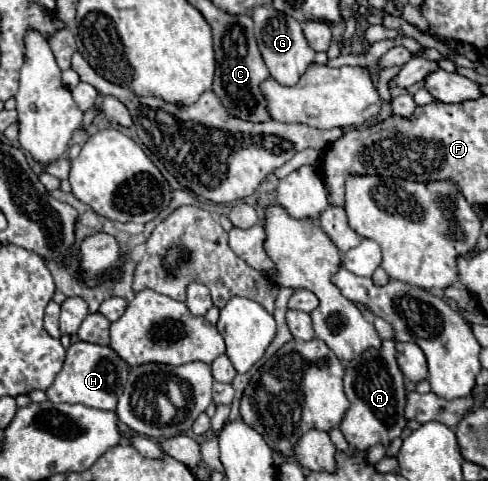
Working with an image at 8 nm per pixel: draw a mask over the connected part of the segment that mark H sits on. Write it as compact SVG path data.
M73 342L67 348L67 358L63 362L61 372L55 382L45 390L51 402L67 402L67 404L83 404L97 410L115 410L119 394L127 382L129 366L111 350L109 346L91 344L91 342Z

